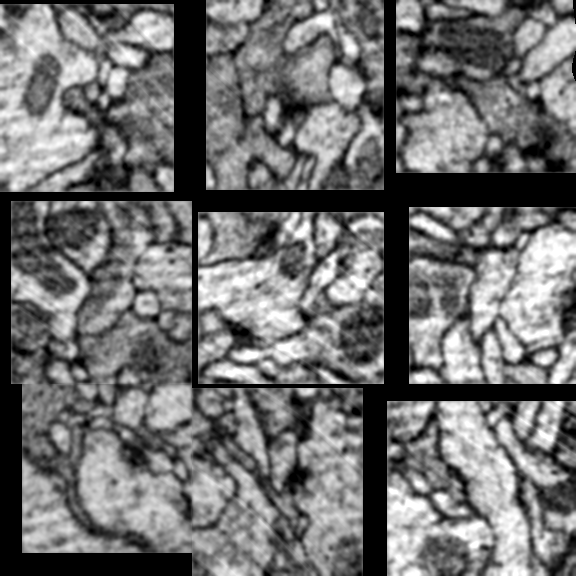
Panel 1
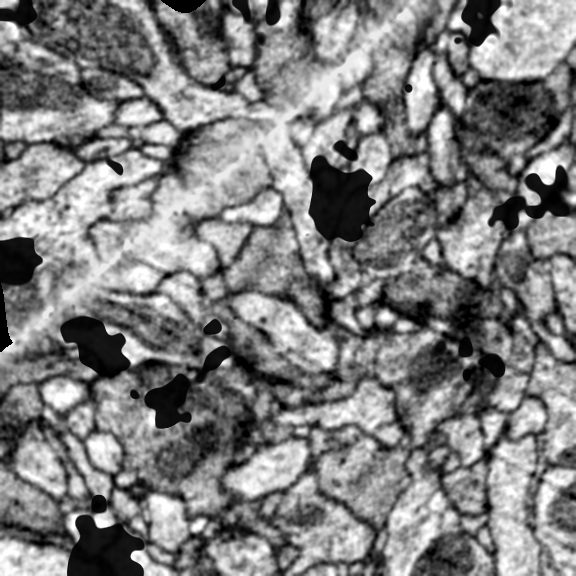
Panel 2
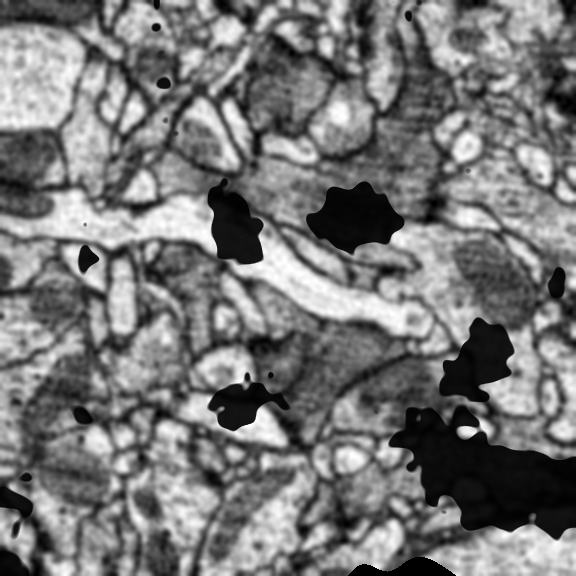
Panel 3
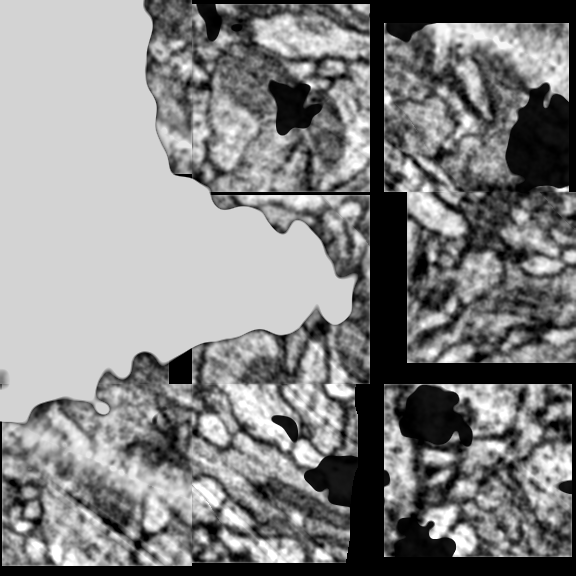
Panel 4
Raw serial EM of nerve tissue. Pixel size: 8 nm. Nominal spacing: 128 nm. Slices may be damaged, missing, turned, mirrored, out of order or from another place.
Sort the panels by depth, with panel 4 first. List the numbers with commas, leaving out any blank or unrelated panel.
4, 3, 2, 1

